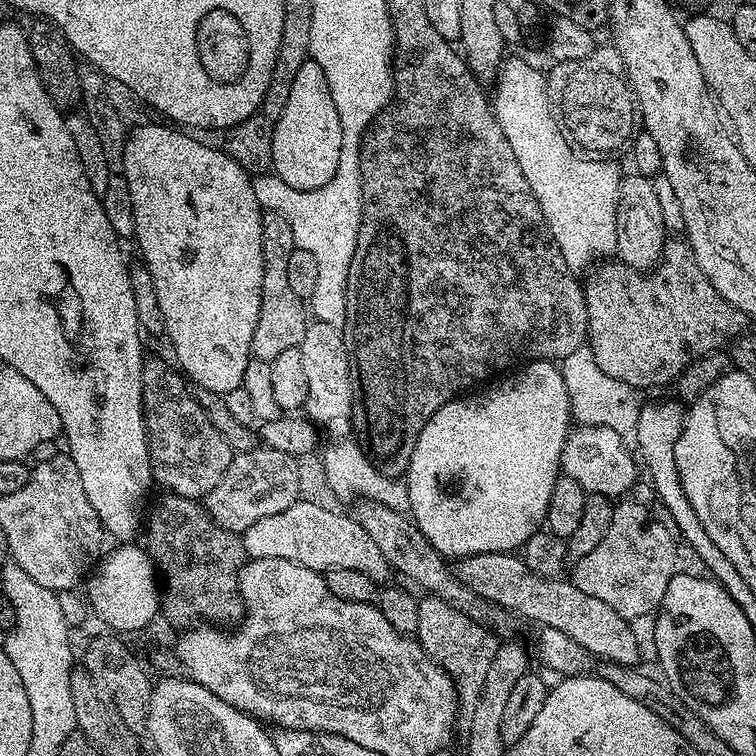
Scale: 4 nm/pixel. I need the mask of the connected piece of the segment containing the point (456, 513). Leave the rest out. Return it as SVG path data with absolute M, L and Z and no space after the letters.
M529 360L519 370L492 383L461 394L438 409L422 426L408 463L410 519L444 558L523 549L524 543L541 531L554 482L561 475L562 446L573 419L559 367L550 360Z

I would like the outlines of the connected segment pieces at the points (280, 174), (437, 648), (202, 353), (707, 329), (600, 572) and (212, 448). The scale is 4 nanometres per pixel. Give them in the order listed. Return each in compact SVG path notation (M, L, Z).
M309 58L306 62L302 62L302 66L298 66L298 74L294 74L294 82L290 86L290 98L286 98L286 110L282 110L282 114L274 122L272 130L272 166L271 171L280 179L281 184L285 188L293 188L299 192L309 192L315 188L326 186L326 182L330 182L330 178L334 178L334 170L338 170L338 158L342 154L342 122L338 122L338 110L334 110L334 98L330 98L330 85L326 83L326 74L322 74L322 66L318 66L318 62L314 62Z
M425 595L418 603L418 630L414 633L422 650L428 655L456 686L456 702L458 715L456 717L456 732L466 734L470 730L471 715L478 704L482 684L490 662L495 656L498 639L488 628L483 628L479 619L472 619L462 613L454 605L448 605L443 598Z
M167 123L144 124L127 133L124 141L124 176L128 180L130 190L130 202L134 202L134 226L136 234L134 243L140 247L139 259L148 268L153 278L154 289L157 291L158 304L161 306L162 318L164 319L164 330L166 340L172 343L176 351L175 363L179 371L196 388L205 388L211 392L221 394L241 387L244 383L246 366L252 354L252 339L254 338L254 326L258 324L258 306L262 306L262 222L260 221L262 209L258 198L254 198L254 186L252 176L234 162L219 147L211 148L200 140L195 140L195 135L181 130Z
M669 239L665 243L664 252L660 255L660 263L651 270L644 271L638 268L631 268L619 262L613 262L613 264L608 264L612 262L600 262L587 273L587 276L589 275L588 280L585 279L583 281L584 297L586 298L586 318L588 319L586 347L594 354L594 362L598 362L598 366L601 367L604 374L610 374L610 378L614 378L618 382L626 382L626 386L637 390L660 388L663 384L671 385L679 378L684 367L690 362L694 362L711 352L723 349L725 345L735 340L737 336L745 331L746 317L734 306L730 306L730 302L726 302L726 298L722 298L722 294L718 294L718 290L714 290L714 286L710 286L710 278L706 278L706 274L702 274L702 270L694 258L692 248L689 246L687 239L679 239Z
M617 503L614 507L614 518L610 522L610 530L606 530L606 538L586 554L571 569L570 579L578 586L578 590L583 590L586 594L591 594L594 598L599 598L601 602L606 602L606 606L611 606L618 610L631 622L639 616L651 616L657 611L666 594L666 586L670 586L670 578L676 575L678 565L676 565L676 544L673 533L666 531L652 517L651 511L640 504Z
M148 358L145 359L142 370L142 406L144 407L144 425L148 435L152 478L157 485L161 484L164 487L165 493L199 501L208 496L210 490L214 490L214 486L218 486L222 474L226 474L230 466L234 453L232 447L226 442L226 438L222 438L222 434L214 430L210 418L197 402L193 389L185 377L171 363L169 364L164 360Z

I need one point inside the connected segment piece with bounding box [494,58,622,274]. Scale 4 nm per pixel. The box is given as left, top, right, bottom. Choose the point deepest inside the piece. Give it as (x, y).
(578, 197)

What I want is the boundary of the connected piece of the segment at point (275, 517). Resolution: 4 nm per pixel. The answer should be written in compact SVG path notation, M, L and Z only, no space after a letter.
M301 500L280 514L270 514L254 522L254 526L248 527L240 537L245 557L254 560L286 558L321 574L330 570L358 570L377 582L384 582L390 575L390 567L382 551L378 550L378 545L355 517L344 512L329 513Z

